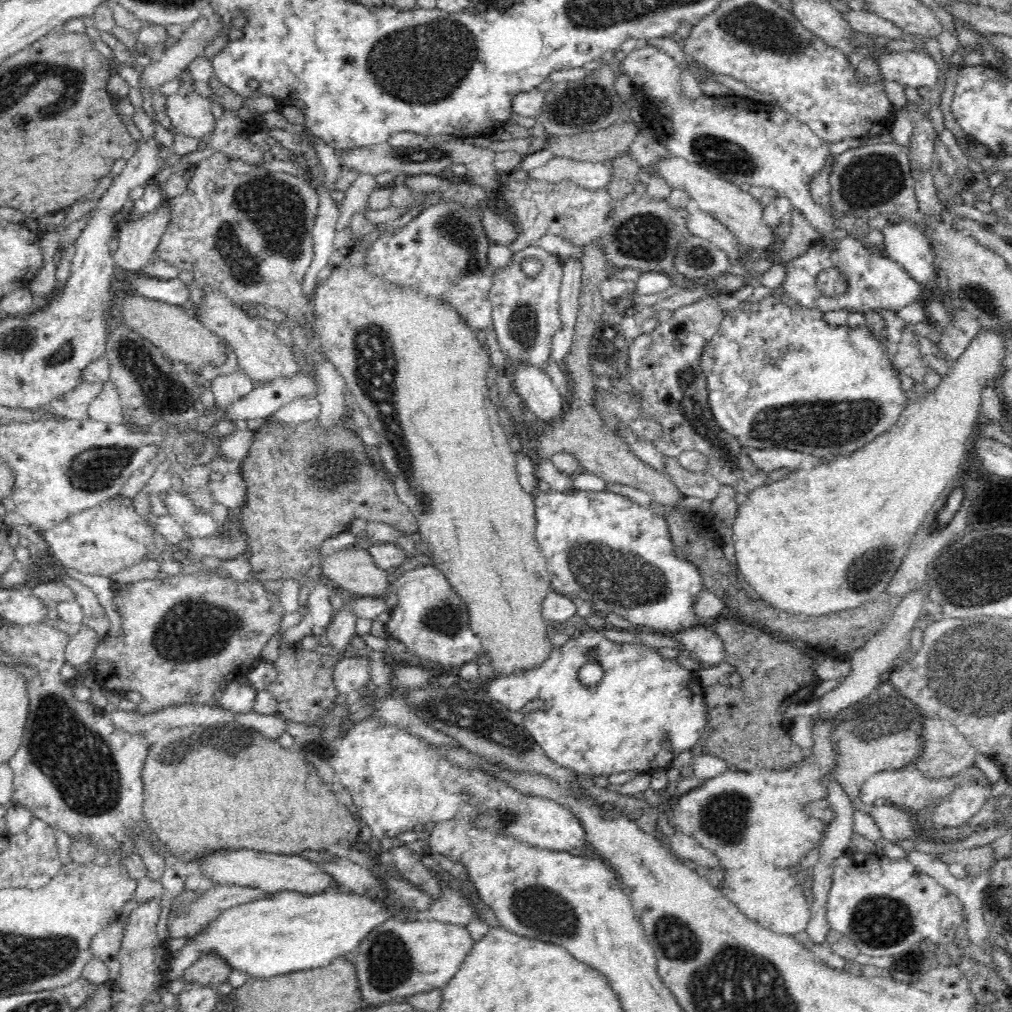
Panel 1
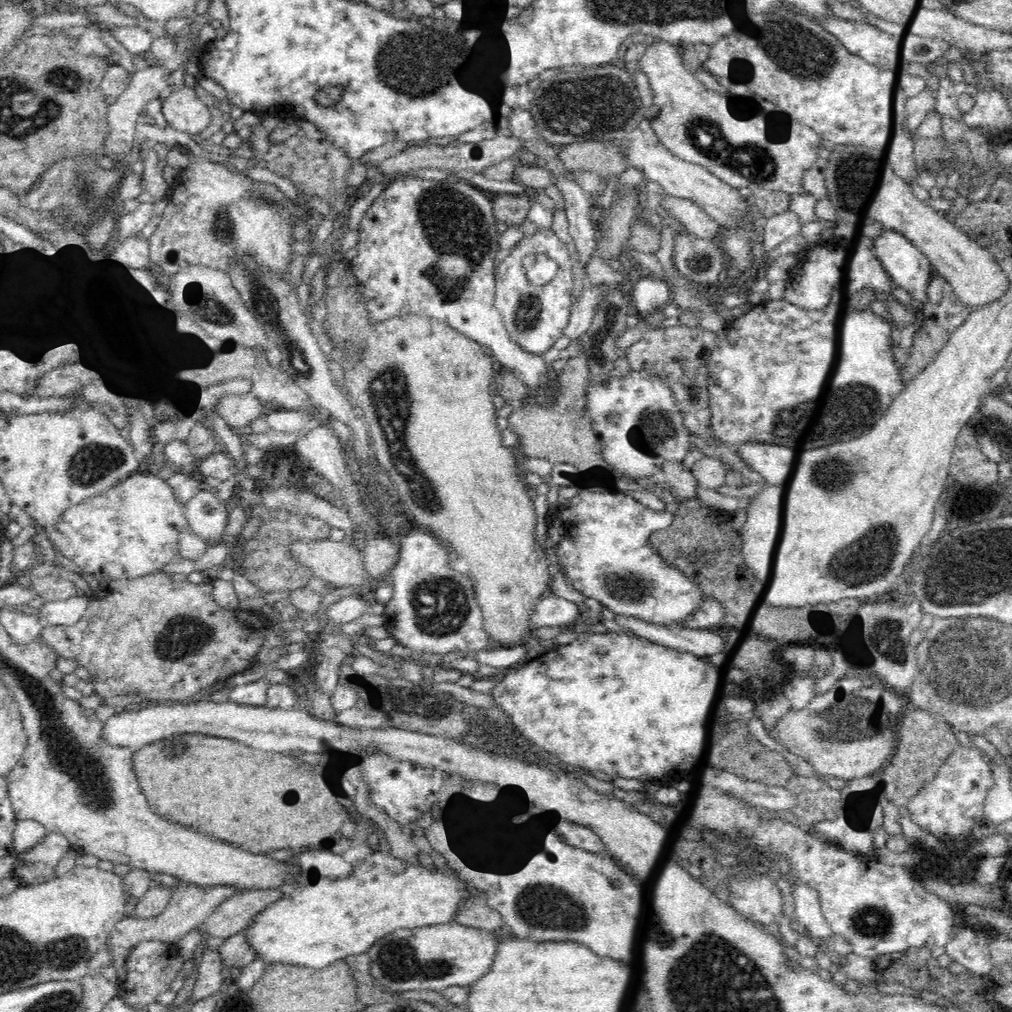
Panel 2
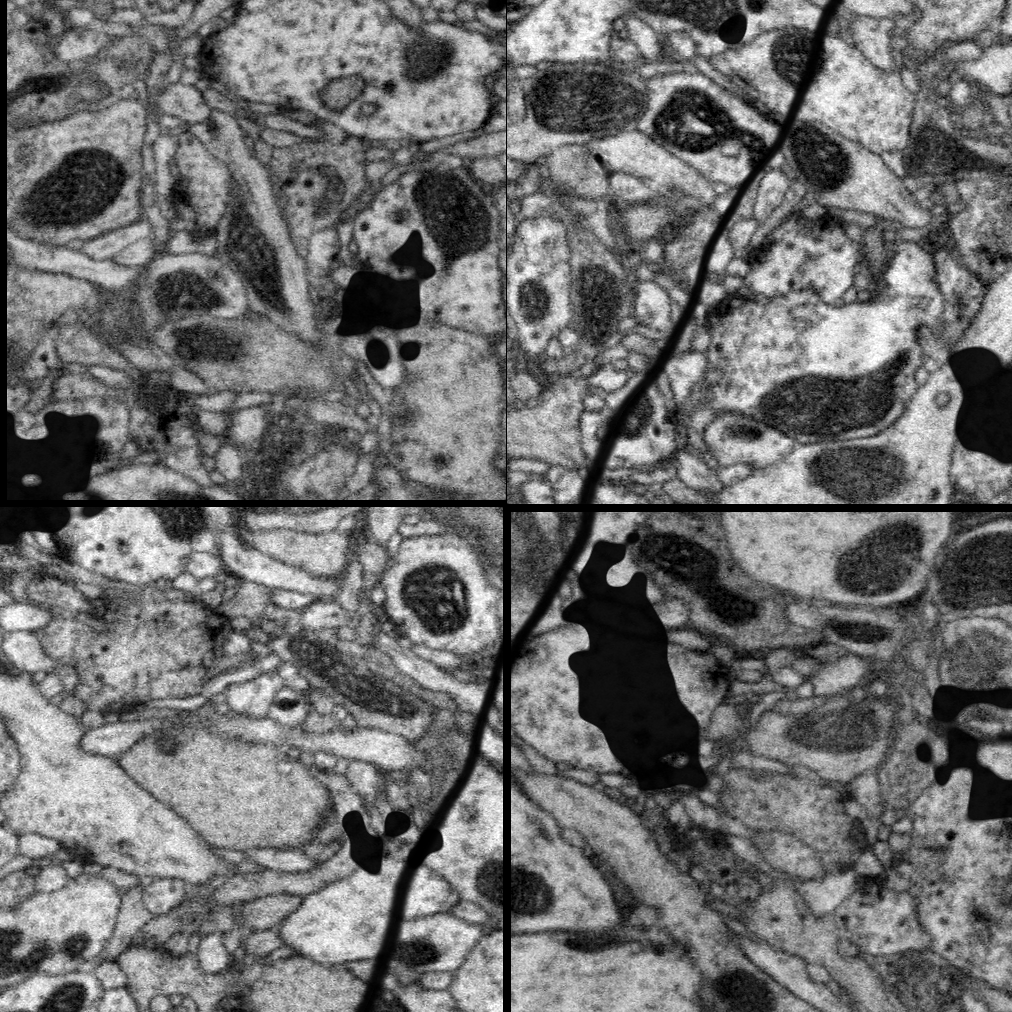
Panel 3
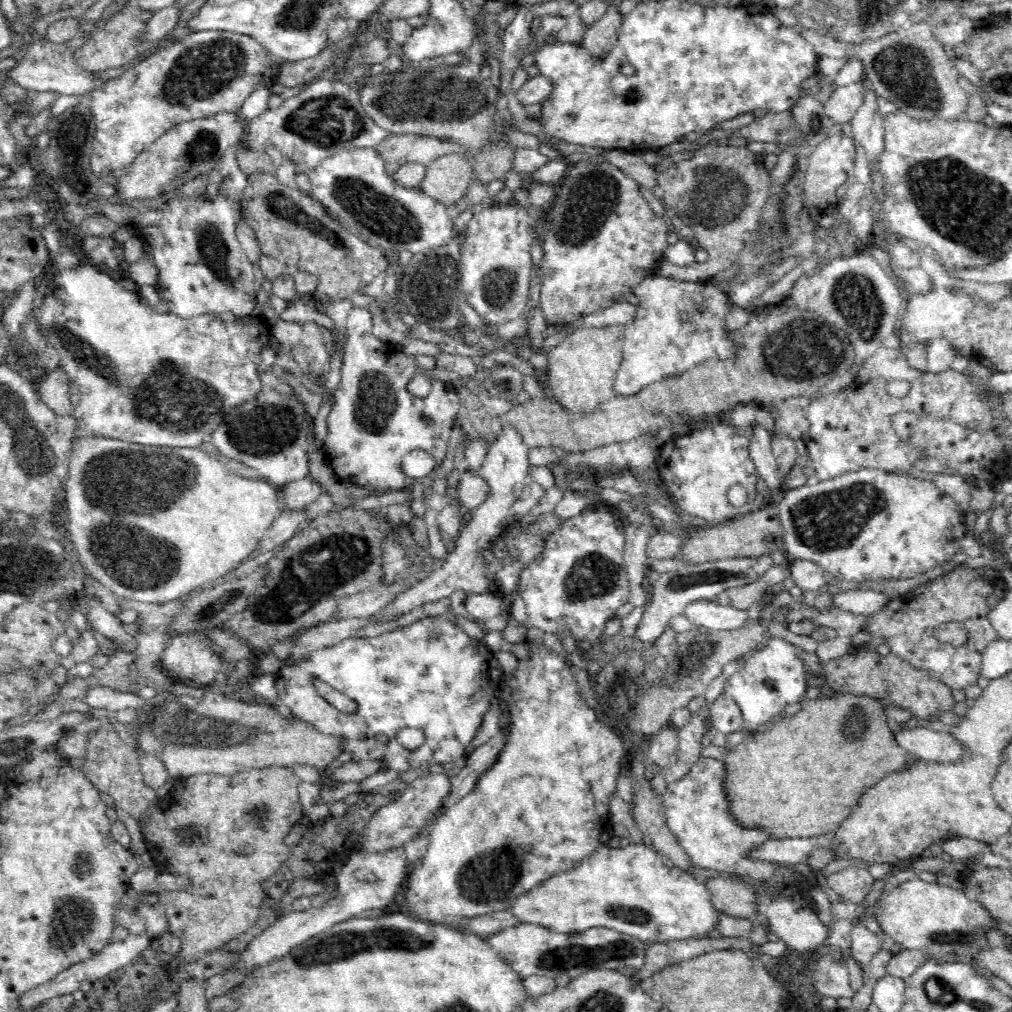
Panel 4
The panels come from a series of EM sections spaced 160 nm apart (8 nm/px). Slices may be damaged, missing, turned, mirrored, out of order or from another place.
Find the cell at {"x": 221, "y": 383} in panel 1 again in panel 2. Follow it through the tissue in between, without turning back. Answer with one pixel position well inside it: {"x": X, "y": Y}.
{"x": 239, "y": 410}

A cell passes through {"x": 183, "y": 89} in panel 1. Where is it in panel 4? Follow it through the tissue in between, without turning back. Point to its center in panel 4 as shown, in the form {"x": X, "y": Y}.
{"x": 841, "y": 105}

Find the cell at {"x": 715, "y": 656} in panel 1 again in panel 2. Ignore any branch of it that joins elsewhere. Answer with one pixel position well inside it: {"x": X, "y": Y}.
{"x": 702, "y": 643}

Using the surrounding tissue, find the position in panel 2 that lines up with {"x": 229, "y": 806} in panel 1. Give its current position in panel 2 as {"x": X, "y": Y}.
{"x": 233, "y": 807}

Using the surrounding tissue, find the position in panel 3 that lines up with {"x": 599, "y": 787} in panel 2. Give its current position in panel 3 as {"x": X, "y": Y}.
{"x": 576, "y": 782}

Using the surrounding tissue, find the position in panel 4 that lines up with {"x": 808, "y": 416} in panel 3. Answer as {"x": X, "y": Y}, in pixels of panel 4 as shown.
{"x": 195, "y": 423}

